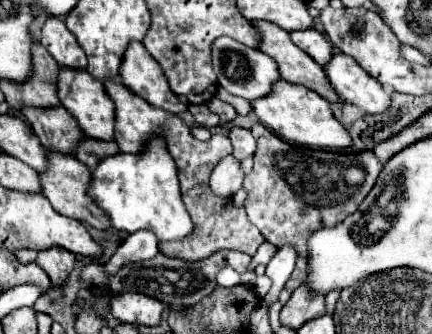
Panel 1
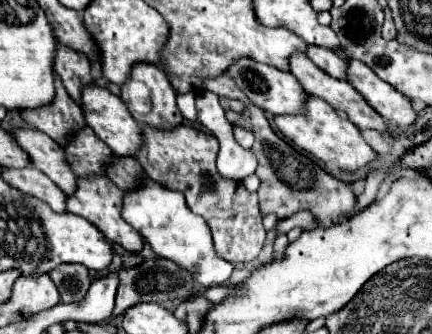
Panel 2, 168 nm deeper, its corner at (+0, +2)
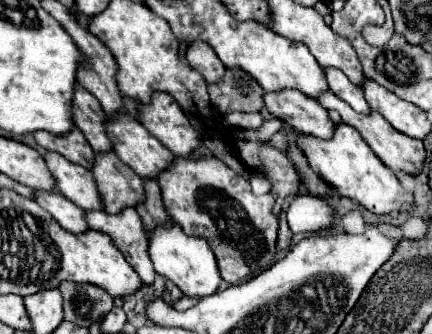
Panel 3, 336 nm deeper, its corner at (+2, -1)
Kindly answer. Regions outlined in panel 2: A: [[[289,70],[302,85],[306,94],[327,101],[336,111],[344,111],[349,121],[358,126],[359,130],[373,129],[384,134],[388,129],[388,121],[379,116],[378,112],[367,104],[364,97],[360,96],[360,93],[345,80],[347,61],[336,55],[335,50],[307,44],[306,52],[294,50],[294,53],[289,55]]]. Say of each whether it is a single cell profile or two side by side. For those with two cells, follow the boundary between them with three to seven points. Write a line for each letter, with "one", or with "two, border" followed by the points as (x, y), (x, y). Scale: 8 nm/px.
A: two, border (305, 52), (325, 72), (344, 80)

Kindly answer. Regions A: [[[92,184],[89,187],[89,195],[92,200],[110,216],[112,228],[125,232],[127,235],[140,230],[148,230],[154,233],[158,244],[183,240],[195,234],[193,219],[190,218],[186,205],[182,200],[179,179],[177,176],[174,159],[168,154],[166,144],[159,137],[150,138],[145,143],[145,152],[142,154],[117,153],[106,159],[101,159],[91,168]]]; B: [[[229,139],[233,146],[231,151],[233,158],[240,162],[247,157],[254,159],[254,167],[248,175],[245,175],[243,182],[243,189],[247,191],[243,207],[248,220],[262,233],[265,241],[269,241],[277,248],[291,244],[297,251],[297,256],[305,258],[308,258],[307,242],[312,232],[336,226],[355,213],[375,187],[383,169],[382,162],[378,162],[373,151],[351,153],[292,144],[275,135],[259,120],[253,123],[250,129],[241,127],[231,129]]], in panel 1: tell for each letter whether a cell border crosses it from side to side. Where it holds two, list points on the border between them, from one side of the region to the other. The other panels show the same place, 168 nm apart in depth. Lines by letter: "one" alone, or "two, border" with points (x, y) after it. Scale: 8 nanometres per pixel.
A: one
B: two, border (250, 129), (256, 143), (253, 156)

